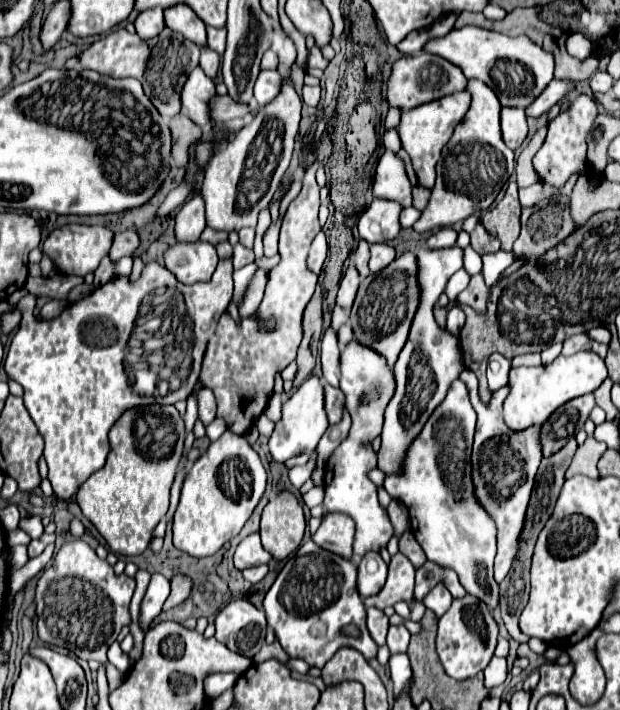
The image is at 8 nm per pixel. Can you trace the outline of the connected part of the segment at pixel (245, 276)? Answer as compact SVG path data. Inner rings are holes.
M249 263L249 265L245 265L233 273L233 279L235 279L235 295L233 295L233 301L237 305L239 305L239 301L241 301L243 293L245 293L245 287L249 285L249 281L251 281L251 277L253 277L255 271L257 271L257 265L255 263Z

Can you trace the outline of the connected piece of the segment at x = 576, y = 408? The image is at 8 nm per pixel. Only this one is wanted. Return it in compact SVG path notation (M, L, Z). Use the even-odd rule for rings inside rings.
M593 395L577 397L575 401L567 401L563 409L557 409L543 425L541 425L541 451L543 457L557 453L561 447L567 445L567 439L575 437L577 431L583 429L591 409L595 407Z

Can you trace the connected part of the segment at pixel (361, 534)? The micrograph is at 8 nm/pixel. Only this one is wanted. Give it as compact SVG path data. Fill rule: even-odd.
M353 339L341 353L341 387L353 423L347 439L343 439L341 445L327 459L323 507L325 511L345 513L355 521L357 533L353 553L357 559L361 559L367 551L379 553L393 537L393 525L387 517L387 511L377 501L377 487L367 477L367 471L377 467L377 453L371 449L369 441L381 433L383 413L387 401L391 399L391 393L395 391L393 369L383 365L383 359L379 359L377 353L371 353L371 349L357 345L357 341Z

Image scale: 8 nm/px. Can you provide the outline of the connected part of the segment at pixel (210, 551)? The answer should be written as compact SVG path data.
M223 433L187 471L173 517L173 545L191 557L215 555L251 517L267 485L265 467L245 437Z

